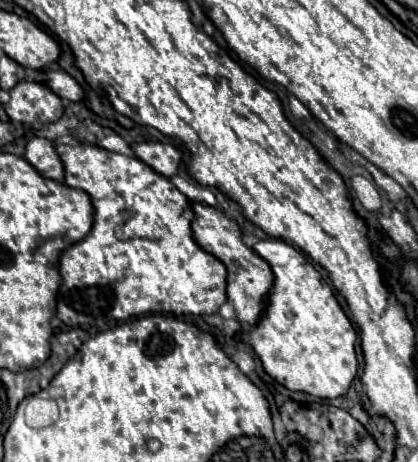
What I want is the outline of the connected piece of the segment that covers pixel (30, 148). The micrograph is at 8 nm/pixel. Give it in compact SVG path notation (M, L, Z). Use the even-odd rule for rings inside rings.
M32 137L26 145L26 161L32 163L38 173L42 173L44 177L48 179L54 179L54 181L64 181L64 165L56 153L56 147L50 139L44 139L44 137Z

